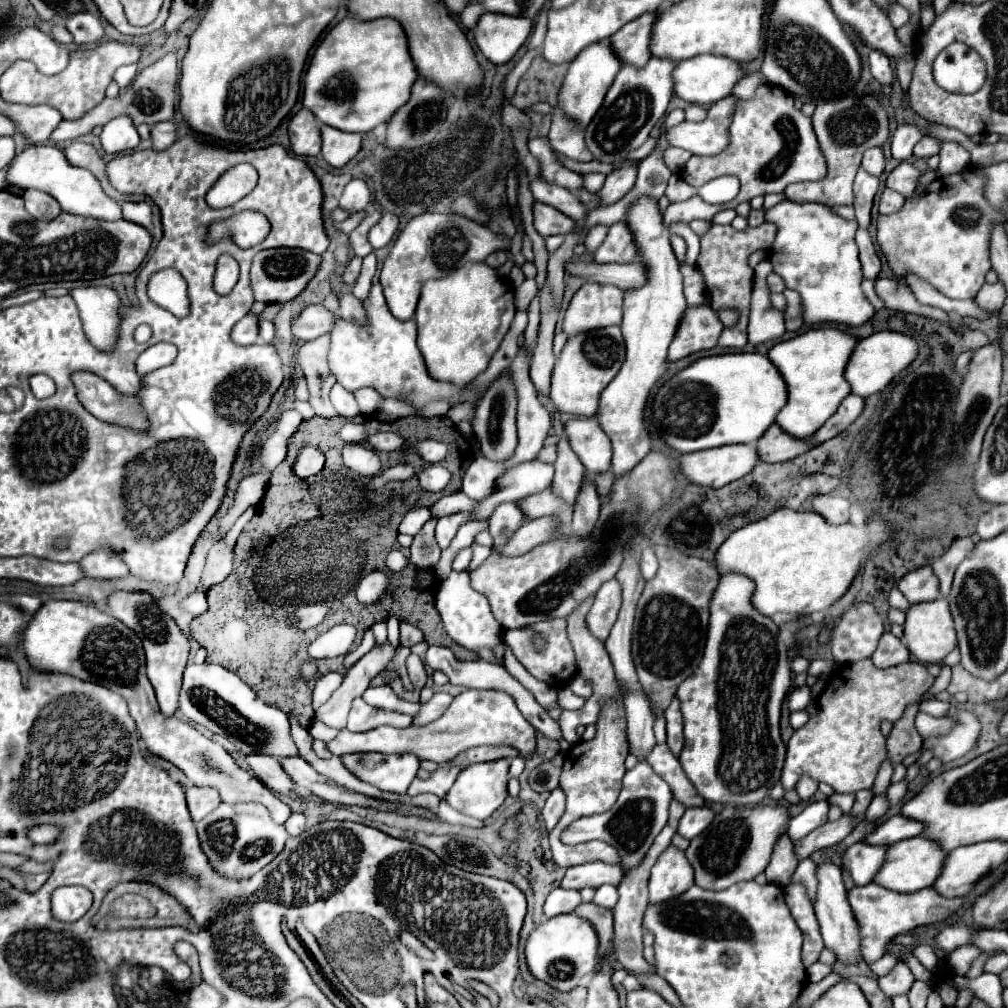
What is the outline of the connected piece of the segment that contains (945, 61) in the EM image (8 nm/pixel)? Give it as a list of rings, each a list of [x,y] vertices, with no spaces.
[[[955,43],[943,49],[935,59],[933,77],[945,91],[975,93],[985,81],[985,65],[971,47]]]

